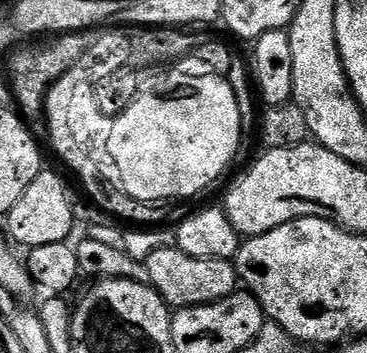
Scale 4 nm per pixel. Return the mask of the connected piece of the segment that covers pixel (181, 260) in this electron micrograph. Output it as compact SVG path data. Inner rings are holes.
M169 247L153 250L143 263L150 274L149 284L173 310L218 302L238 291L236 266L230 260L190 258L190 254L182 254L180 248Z

